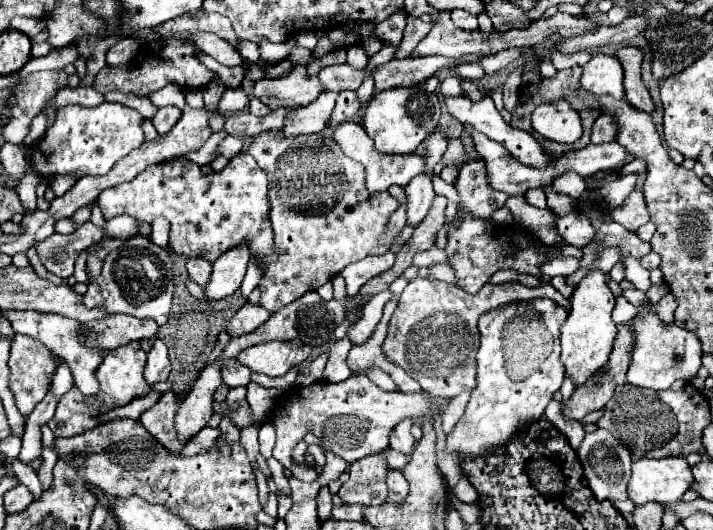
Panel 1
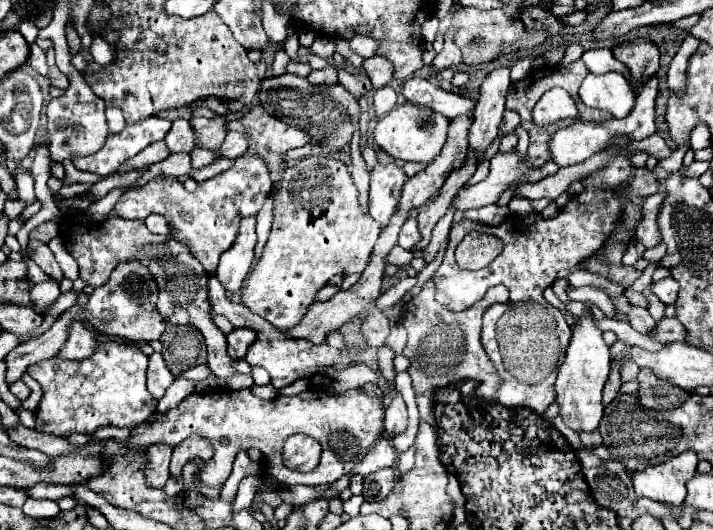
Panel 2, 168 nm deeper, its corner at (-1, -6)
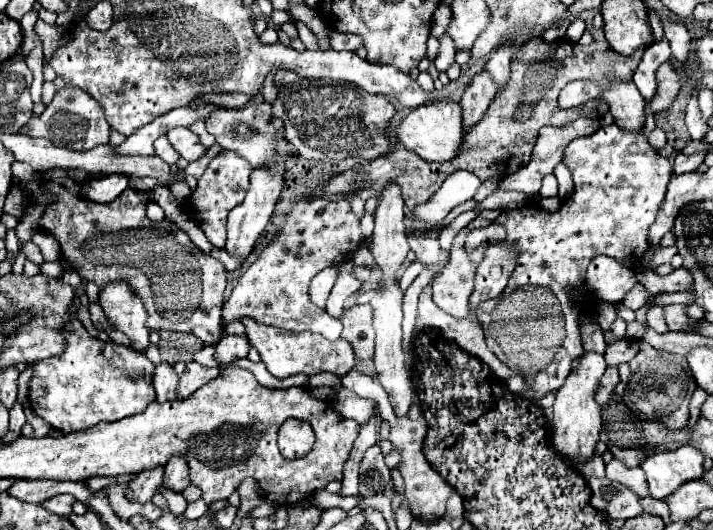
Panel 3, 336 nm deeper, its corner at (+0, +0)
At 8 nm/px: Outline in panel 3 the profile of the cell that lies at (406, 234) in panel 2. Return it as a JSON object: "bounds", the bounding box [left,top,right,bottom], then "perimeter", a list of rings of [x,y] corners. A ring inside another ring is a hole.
{"bounds":[407,235,449,275],"perimeter":[[[409,235],[407,239],[411,245],[411,251],[417,255],[417,261],[421,261],[425,267],[433,267],[435,275],[441,273],[441,269],[445,269],[445,265],[449,263],[449,251],[441,249],[437,239],[427,239],[427,237],[419,239],[413,235]]]}

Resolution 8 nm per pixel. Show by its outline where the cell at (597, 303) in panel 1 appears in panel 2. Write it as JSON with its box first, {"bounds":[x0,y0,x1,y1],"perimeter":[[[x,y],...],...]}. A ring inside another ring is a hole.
{"bounds":[556,311,610,431],"perimeter":[[[592,311],[580,315],[572,327],[572,339],[566,351],[566,359],[558,371],[556,379],[556,403],[560,405],[560,415],[564,423],[574,431],[594,431],[602,419],[602,389],[610,373],[610,345],[604,341],[602,331],[596,325]]]}

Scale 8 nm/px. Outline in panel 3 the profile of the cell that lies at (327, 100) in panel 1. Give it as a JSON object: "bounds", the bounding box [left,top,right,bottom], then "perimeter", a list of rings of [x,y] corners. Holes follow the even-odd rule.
{"bounds":[207,103,283,167],"perimeter":[[[249,103],[241,109],[217,109],[209,121],[207,131],[217,139],[217,143],[223,149],[235,151],[239,157],[251,163],[251,167],[257,165],[273,165],[275,161],[275,133],[283,129],[283,121],[271,115],[269,103]]]}

